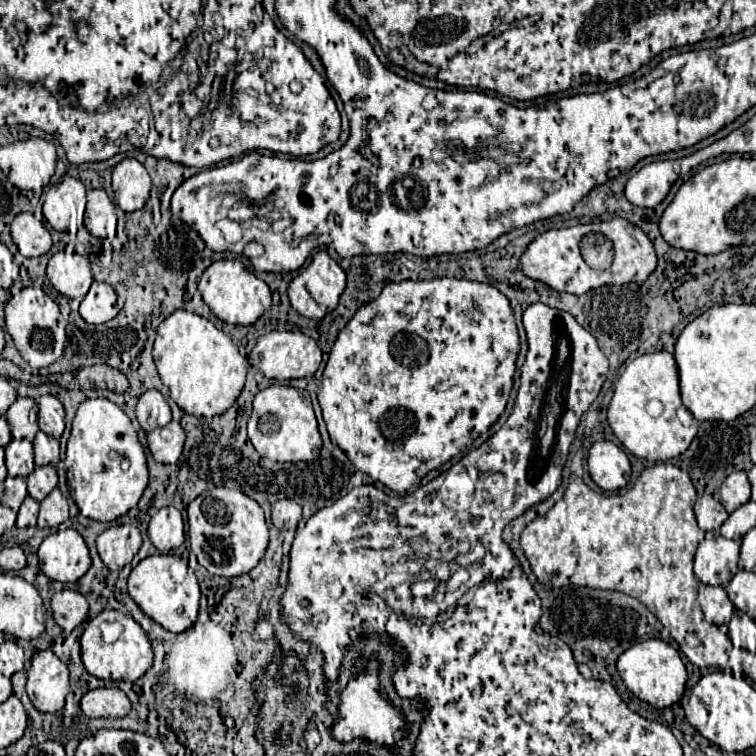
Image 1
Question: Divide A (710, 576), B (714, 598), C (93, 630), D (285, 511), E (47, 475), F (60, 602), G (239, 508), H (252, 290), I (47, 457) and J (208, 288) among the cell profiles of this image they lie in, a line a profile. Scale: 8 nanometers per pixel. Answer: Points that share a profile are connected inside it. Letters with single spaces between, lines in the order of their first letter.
A
B
C
D
E
F
G
H J
I

